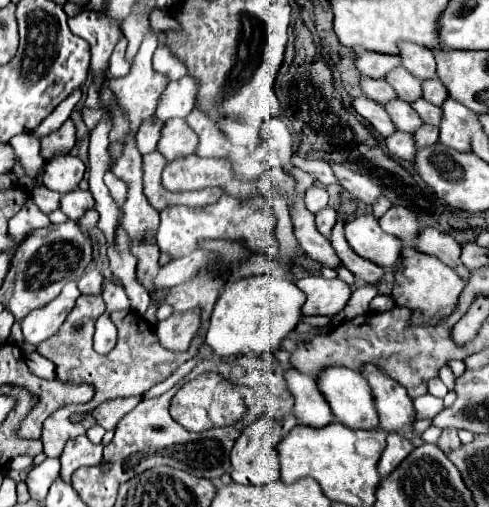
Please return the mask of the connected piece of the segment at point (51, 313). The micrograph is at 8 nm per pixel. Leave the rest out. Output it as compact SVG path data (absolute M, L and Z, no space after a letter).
M68 282L66 288L60 292L60 296L52 300L52 304L46 304L44 308L30 312L22 324L24 340L30 344L40 344L52 334L56 334L62 322L66 320L66 316L70 314L70 310L74 308L74 302L78 296L80 296L80 290L76 288L76 282Z

